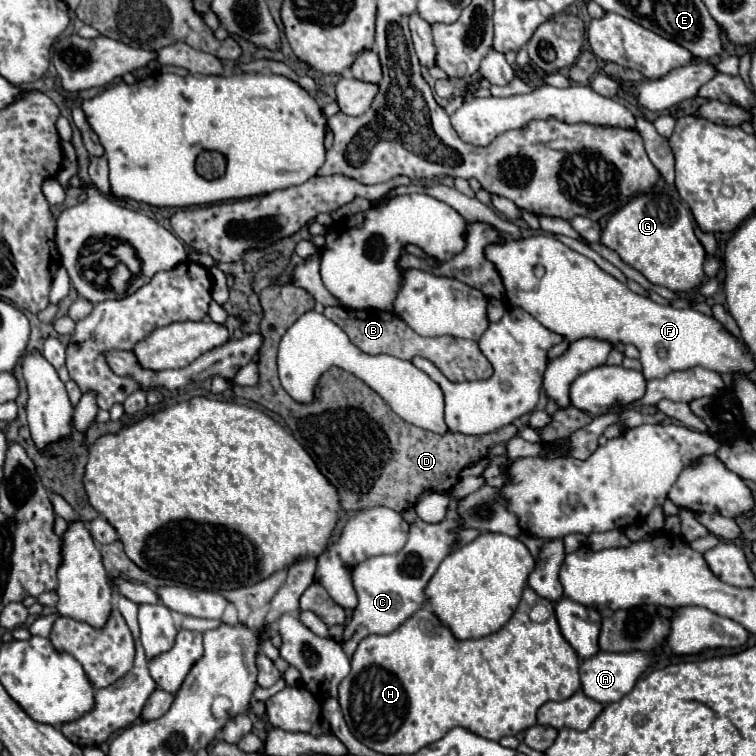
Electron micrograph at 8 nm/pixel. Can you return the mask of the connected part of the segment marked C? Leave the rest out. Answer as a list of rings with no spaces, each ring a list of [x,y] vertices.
[[[452,498],[448,516],[444,524],[424,524],[422,520],[416,520],[410,526],[410,538],[406,546],[394,554],[394,556],[374,556],[368,558],[354,568],[348,566],[348,572],[352,576],[354,590],[358,594],[358,606],[354,608],[352,617],[347,621],[346,632],[342,638],[342,648],[346,650],[348,656],[356,650],[356,644],[370,636],[370,634],[388,634],[390,630],[396,630],[408,616],[412,616],[424,602],[424,586],[436,572],[438,564],[452,552],[454,548],[454,530],[458,528],[456,524],[456,498]]]

